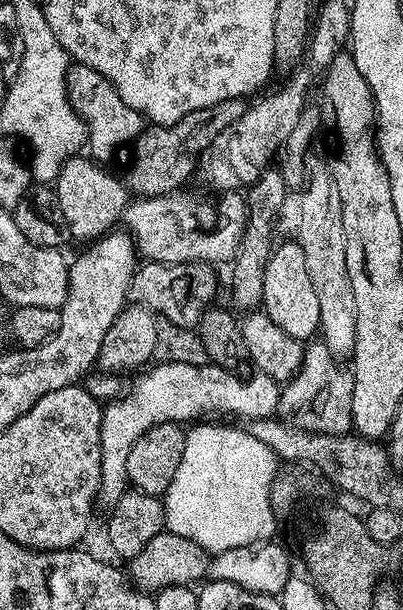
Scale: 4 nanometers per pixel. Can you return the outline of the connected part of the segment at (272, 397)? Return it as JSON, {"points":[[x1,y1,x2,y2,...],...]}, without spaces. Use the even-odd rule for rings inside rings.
{"points":[[156,361,148,365,122,396,103,406,99,498,113,504,128,489,129,452,133,452,133,444,157,424,187,424,190,418,199,418,202,414,236,414,239,420,272,417,279,409,280,383,258,372,252,373,252,378,246,382,239,374,212,364,198,366]]}

